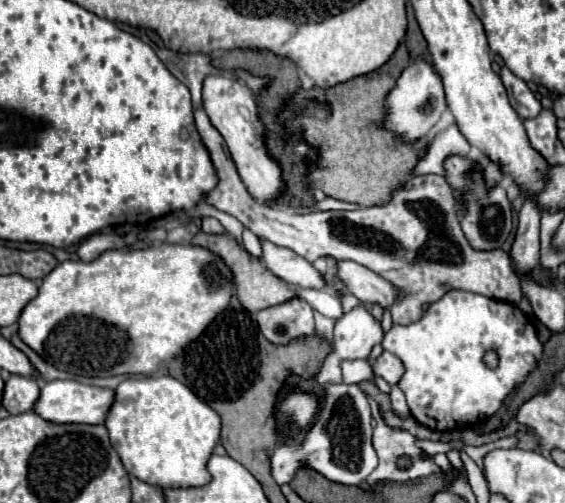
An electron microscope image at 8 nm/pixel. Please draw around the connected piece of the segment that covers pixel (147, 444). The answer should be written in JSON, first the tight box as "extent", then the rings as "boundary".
{"extent":[105,375,219,487],"boundary":[[[171,375],[125,379],[117,385],[105,427],[127,473],[157,487],[199,487],[211,481],[207,459],[219,443],[219,415]]]}

